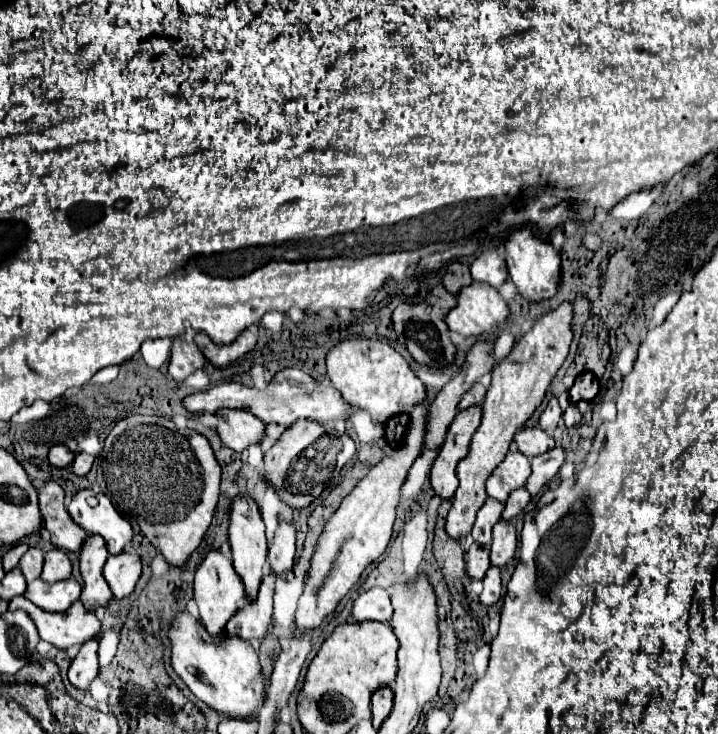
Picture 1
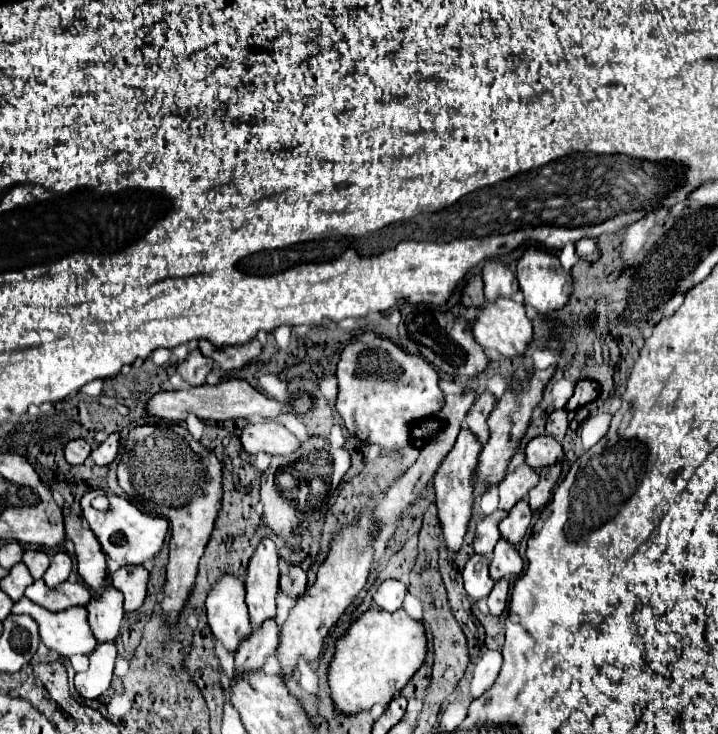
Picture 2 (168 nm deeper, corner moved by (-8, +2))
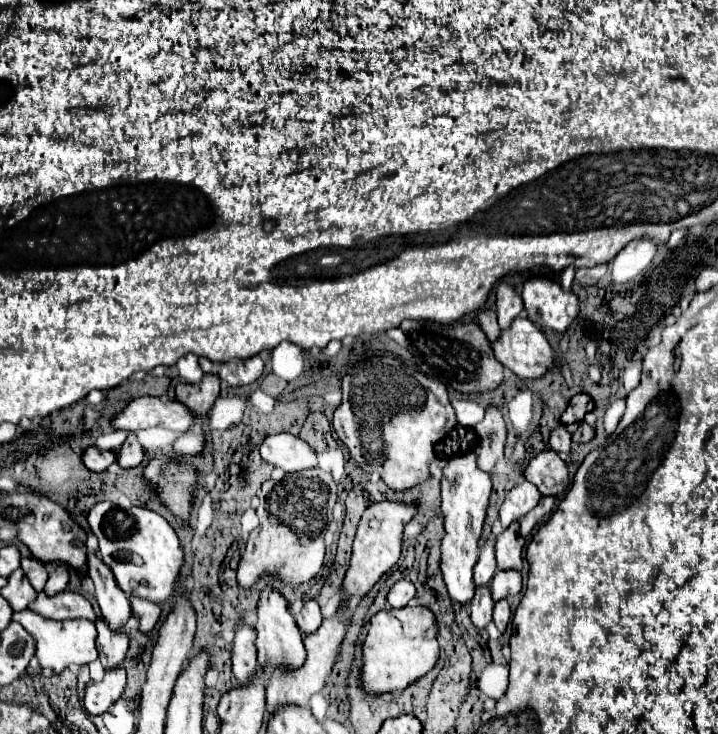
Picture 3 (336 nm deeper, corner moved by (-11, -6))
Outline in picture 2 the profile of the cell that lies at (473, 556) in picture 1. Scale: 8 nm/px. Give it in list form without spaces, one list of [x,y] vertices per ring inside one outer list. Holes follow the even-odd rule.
[[[472,555],[470,561],[466,563],[462,575],[464,575],[464,589],[474,601],[480,601],[490,595],[494,581],[488,575],[488,559],[486,557]]]

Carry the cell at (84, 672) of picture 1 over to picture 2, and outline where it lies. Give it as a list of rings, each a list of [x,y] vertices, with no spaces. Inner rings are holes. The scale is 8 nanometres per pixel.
[[[104,643],[90,653],[90,667],[84,673],[76,673],[76,691],[82,699],[98,699],[112,681],[116,663],[116,645]]]

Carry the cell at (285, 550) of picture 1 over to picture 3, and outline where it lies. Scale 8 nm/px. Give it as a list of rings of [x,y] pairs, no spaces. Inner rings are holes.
[[[309,599],[303,603],[301,607],[301,613],[297,615],[297,625],[301,629],[301,633],[311,633],[315,631],[319,625],[321,625],[323,617],[321,617],[321,611],[319,611],[319,605],[315,599]]]

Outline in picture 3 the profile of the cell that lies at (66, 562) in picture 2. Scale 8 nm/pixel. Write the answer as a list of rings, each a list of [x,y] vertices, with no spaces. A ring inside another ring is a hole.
[[[57,565],[55,571],[49,575],[49,581],[47,581],[43,591],[47,595],[55,595],[55,593],[65,591],[67,583],[69,583],[69,569],[67,569],[67,565]]]

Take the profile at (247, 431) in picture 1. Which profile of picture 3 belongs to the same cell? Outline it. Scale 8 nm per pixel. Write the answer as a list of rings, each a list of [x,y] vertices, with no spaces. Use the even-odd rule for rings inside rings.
[[[277,433],[277,435],[265,437],[259,451],[263,461],[275,467],[281,467],[283,471],[289,471],[289,473],[317,465],[315,451],[305,441],[301,441],[291,433]]]

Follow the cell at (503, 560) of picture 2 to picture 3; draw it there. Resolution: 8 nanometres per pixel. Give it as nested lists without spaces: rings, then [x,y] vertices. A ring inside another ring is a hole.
[[[507,569],[507,571],[497,571],[495,577],[491,579],[491,593],[493,599],[505,599],[509,595],[517,595],[521,591],[521,573],[515,569]]]

